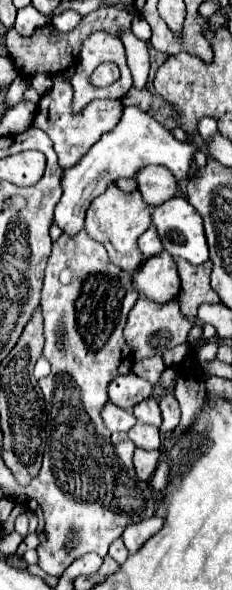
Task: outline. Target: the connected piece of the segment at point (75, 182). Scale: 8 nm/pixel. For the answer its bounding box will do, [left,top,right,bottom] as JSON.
[55,106,195,234]

